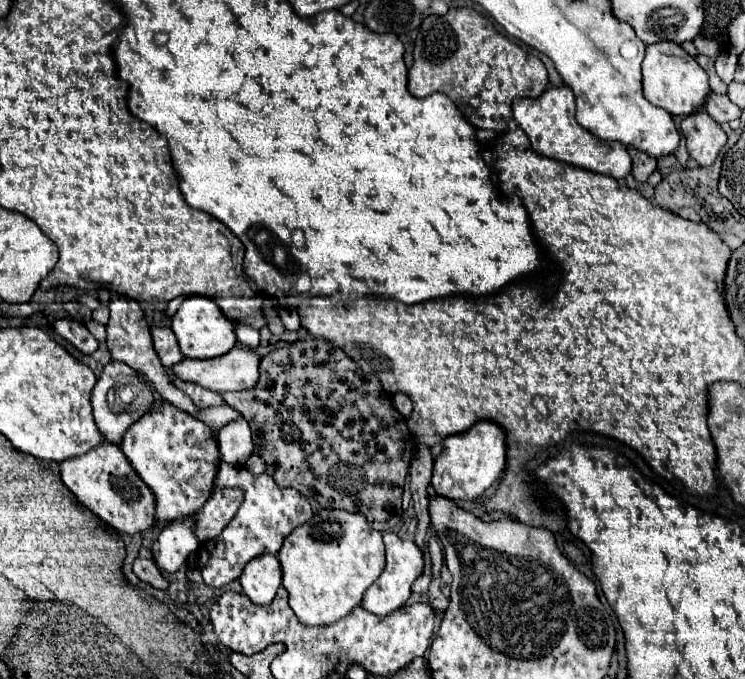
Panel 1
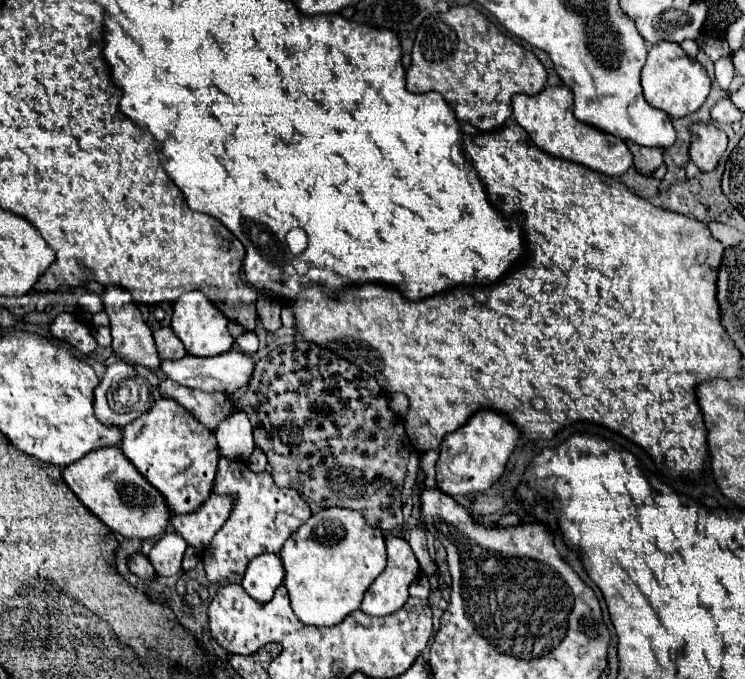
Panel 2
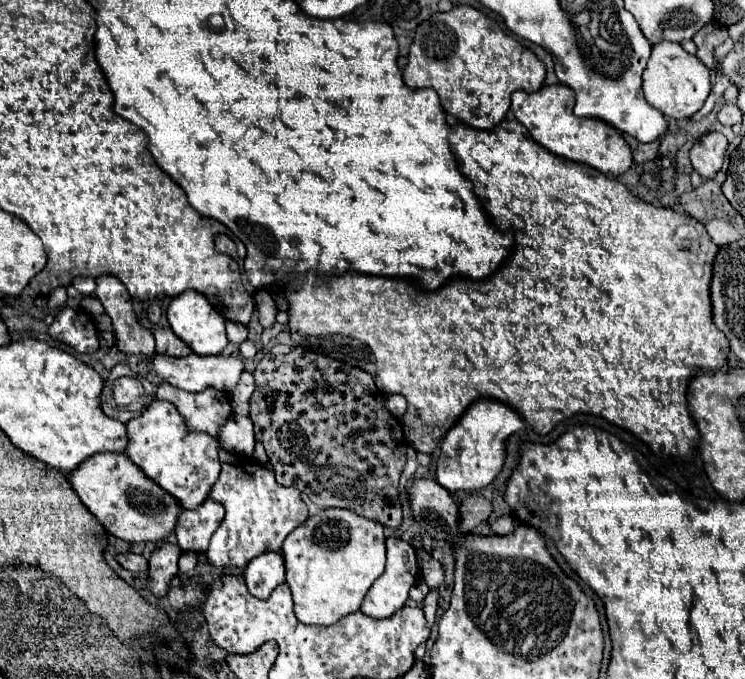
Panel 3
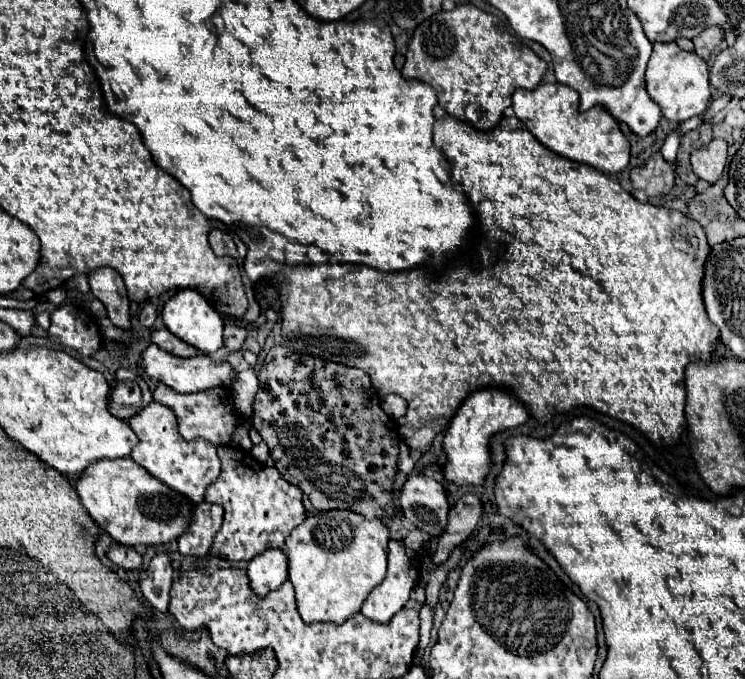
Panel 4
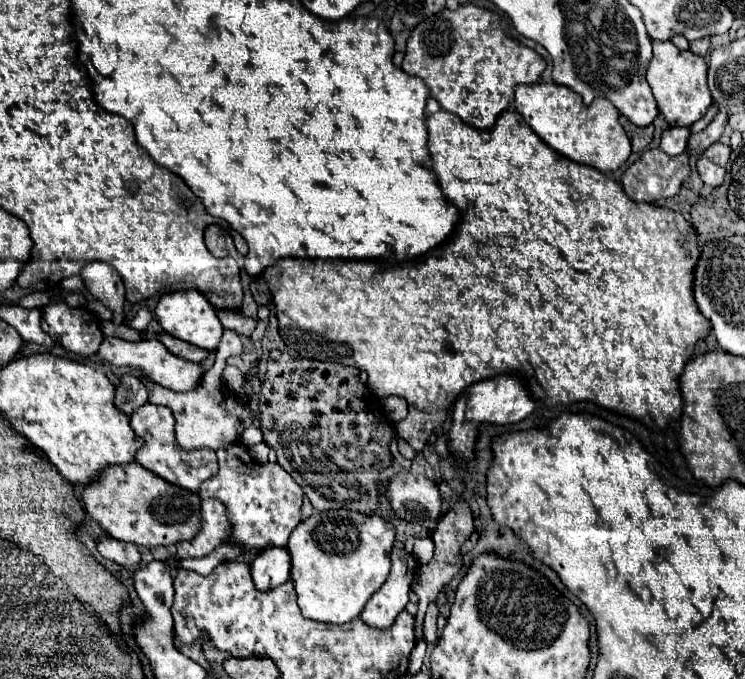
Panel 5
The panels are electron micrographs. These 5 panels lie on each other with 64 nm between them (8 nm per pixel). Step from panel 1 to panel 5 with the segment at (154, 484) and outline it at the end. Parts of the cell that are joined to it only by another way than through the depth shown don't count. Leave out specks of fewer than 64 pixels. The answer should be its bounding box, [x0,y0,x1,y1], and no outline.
[130,402,218,492]

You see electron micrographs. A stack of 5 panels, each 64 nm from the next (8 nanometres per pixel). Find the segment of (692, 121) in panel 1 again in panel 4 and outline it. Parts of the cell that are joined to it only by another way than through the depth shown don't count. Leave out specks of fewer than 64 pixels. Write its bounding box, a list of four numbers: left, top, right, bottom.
[692,138,728,184]

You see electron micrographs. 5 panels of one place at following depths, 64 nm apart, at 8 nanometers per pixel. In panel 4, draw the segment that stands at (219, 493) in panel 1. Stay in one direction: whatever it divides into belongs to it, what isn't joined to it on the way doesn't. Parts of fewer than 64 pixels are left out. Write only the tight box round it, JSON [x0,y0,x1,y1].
[178,502,224,556]

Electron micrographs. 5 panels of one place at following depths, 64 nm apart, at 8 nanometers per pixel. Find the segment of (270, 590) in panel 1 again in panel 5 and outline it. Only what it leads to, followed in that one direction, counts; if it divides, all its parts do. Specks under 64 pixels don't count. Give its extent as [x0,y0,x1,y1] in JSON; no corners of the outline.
[252,548,290,592]

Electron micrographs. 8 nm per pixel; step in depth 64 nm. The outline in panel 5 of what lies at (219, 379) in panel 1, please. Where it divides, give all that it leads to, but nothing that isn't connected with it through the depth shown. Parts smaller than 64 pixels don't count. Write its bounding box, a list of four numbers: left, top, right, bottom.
[96,338,204,392]

